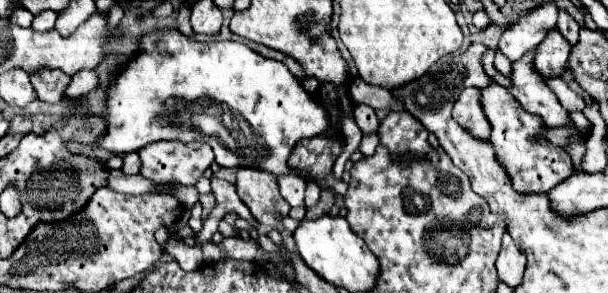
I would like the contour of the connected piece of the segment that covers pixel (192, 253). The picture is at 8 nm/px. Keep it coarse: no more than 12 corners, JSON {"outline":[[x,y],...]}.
{"outline":[[170,235],[168,254],[186,272],[203,264],[200,245],[188,246]]}

